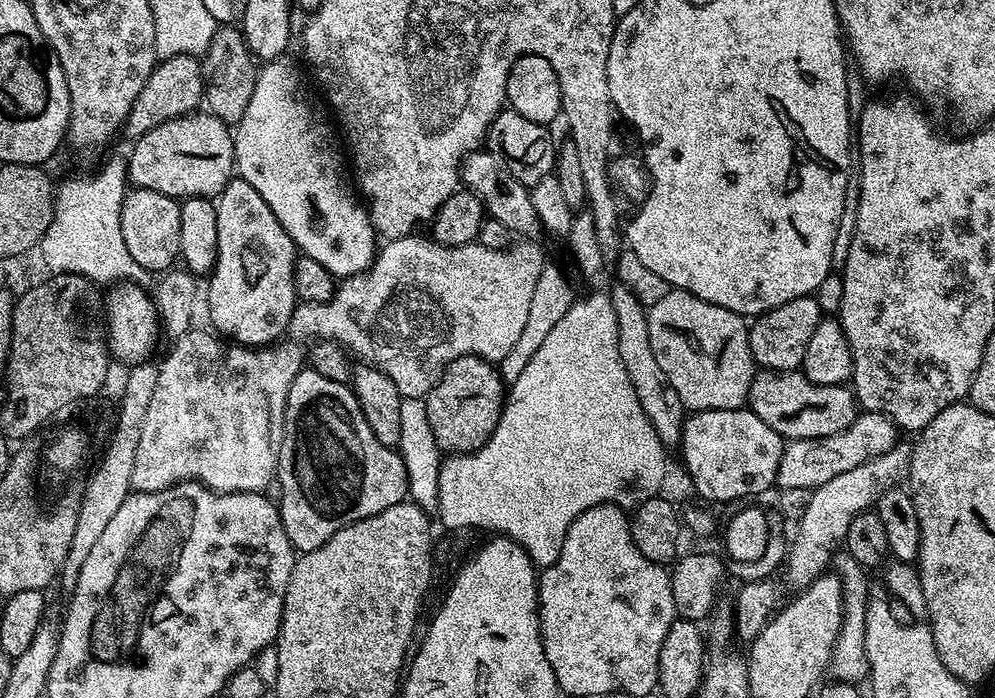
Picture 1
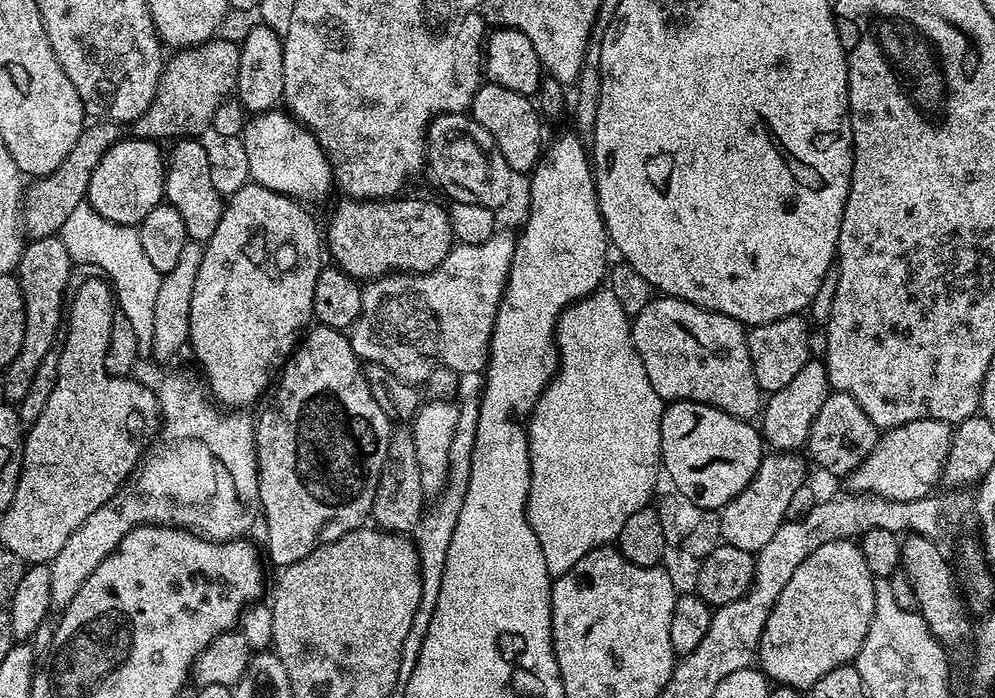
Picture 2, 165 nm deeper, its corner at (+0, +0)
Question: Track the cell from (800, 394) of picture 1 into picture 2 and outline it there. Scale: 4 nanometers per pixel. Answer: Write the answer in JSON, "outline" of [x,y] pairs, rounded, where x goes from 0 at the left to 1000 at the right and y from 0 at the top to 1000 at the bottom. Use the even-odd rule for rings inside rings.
{"outline":[[[833,560],[830,576],[826,576],[826,587],[822,587],[814,610],[810,648],[814,659],[816,652],[817,662],[829,670],[834,681],[851,685],[871,656],[874,645],[878,645],[881,629],[882,615],[874,599],[870,599],[870,587],[866,587],[854,564]]]}

